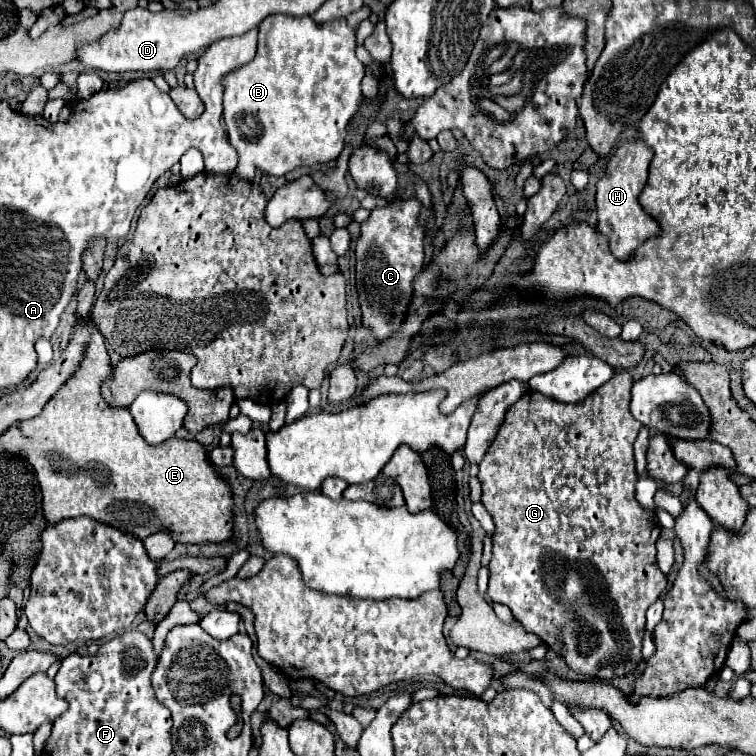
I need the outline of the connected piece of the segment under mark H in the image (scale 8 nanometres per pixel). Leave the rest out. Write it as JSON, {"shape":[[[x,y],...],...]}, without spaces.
{"shape":[[[627,141],[619,145],[619,149],[611,155],[607,171],[597,183],[597,231],[609,239],[609,251],[621,261],[627,261],[649,237],[661,233],[659,223],[647,215],[639,203],[639,195],[647,185],[647,169],[651,157],[653,153],[643,141]]]}

